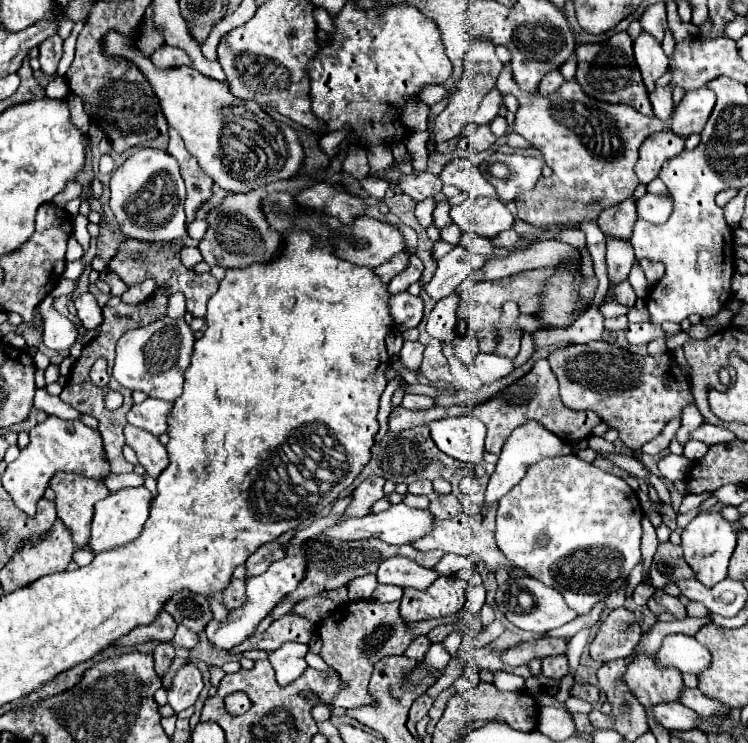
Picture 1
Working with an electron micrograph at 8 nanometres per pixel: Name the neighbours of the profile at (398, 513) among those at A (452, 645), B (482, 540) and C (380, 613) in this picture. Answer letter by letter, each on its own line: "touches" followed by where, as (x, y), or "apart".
A: apart
B: touches (425, 535)
C: apart

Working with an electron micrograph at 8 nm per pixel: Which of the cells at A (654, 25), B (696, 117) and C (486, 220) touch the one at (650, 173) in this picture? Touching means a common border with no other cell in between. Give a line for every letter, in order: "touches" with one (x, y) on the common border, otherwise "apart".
A: apart
B: touches (677, 132)
C: apart

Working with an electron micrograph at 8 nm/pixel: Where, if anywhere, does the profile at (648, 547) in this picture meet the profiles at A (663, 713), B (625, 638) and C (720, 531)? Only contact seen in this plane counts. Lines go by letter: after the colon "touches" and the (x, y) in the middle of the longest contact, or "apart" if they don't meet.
A: apart
B: apart
C: apart

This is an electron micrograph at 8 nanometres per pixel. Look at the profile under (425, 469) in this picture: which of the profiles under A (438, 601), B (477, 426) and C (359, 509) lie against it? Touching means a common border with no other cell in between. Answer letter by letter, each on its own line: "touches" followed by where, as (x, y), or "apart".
A: apart
B: touches (440, 449)
C: touches (375, 475)

